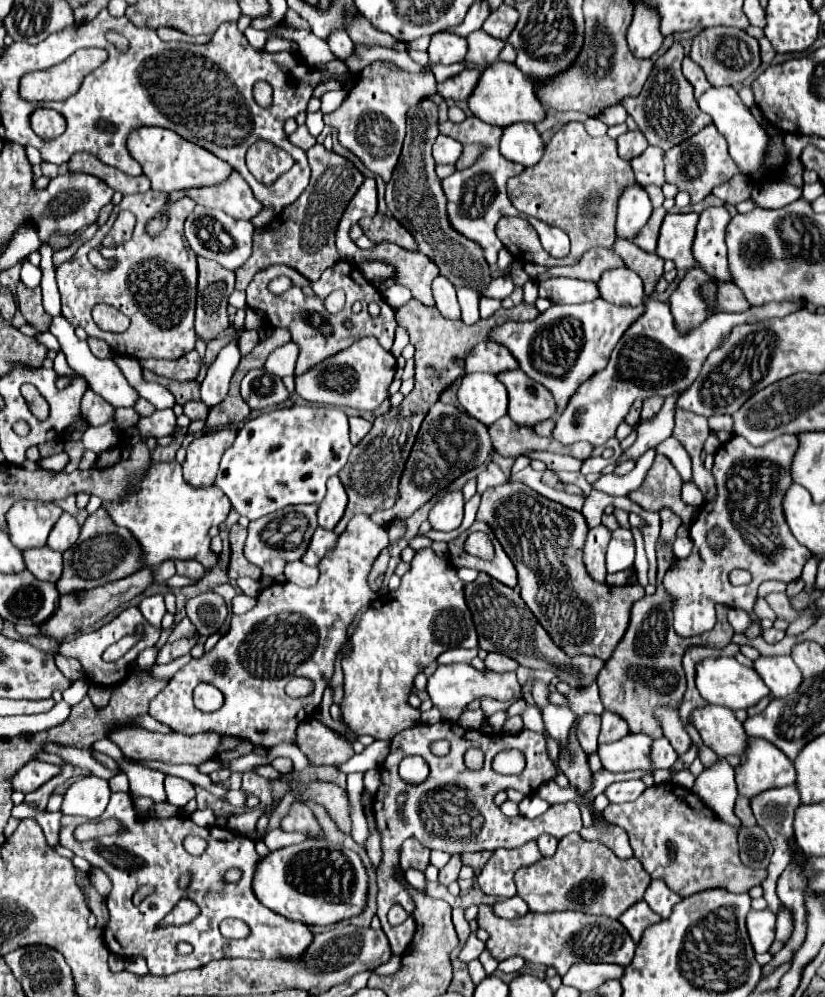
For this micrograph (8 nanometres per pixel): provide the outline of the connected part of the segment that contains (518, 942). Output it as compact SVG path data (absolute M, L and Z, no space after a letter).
M478 905L478 927L490 933L486 949L496 961L504 961L512 955L522 955L530 963L552 965L564 975L578 961L602 961L616 965L630 965L636 943L626 933L620 921L610 917L596 917L578 911L554 911L554 913L526 913L520 919L502 919L494 915L492 905Z

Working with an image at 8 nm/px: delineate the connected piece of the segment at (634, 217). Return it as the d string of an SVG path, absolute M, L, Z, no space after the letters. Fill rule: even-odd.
M638 183L624 187L618 199L618 223L616 223L618 237L620 239L636 237L642 225L646 225L650 213L652 213L652 203L646 189Z

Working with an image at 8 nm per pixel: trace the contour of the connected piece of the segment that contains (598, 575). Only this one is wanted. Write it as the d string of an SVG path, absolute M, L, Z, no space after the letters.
M598 525L594 529L590 529L588 537L586 537L586 545L584 545L584 565L588 575L598 581L598 583L606 583L606 547L610 541L610 529L606 529L604 525Z

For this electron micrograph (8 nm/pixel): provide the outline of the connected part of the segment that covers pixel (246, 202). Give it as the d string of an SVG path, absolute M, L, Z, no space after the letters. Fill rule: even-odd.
M234 169L230 177L218 185L202 187L202 189L182 189L170 193L170 199L176 201L180 197L188 195L194 199L198 205L206 205L212 209L222 209L224 213L236 217L236 219L246 219L250 221L262 205L258 205L252 189L246 185L244 177Z

